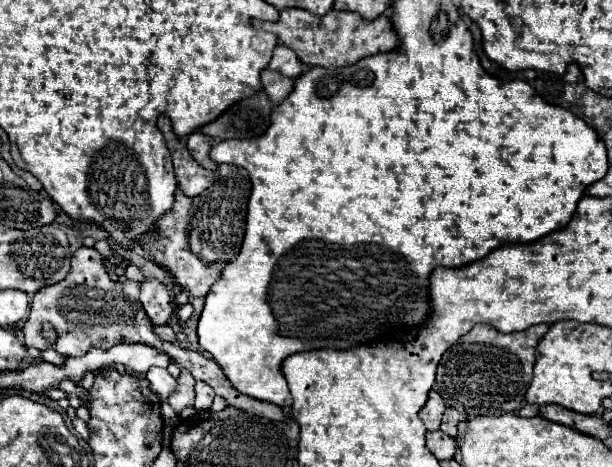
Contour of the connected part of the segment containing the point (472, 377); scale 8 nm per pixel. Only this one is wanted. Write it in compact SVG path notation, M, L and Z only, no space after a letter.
M476 324L444 352L438 364L434 390L440 392L448 406L464 408L468 418L518 412L524 404L524 394L532 380L536 346L548 328L548 324L538 324L524 332L502 334L488 324Z

